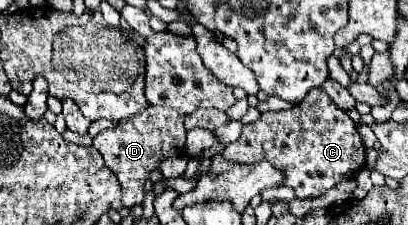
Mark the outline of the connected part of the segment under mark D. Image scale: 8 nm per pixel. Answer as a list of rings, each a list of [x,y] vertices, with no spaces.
[[[149,106],[145,112],[135,114],[127,122],[119,122],[115,128],[103,130],[93,138],[93,146],[101,152],[105,166],[115,172],[123,188],[123,204],[135,206],[143,202],[143,186],[149,174],[155,170],[157,162],[165,156],[185,154],[185,126],[183,114],[177,110],[167,110],[161,106]]]

